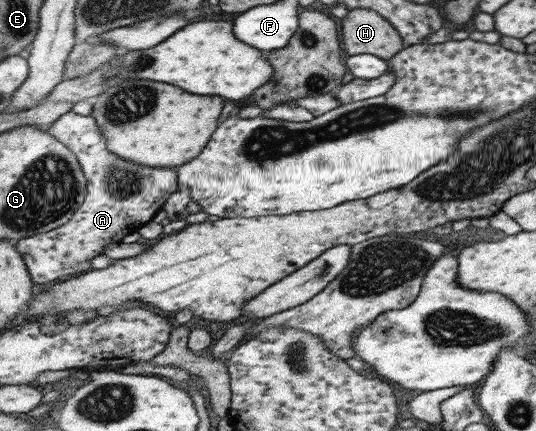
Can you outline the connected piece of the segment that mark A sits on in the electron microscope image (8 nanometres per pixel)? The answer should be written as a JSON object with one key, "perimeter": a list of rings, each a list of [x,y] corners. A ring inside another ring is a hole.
{"perimeter":[[[67,112],[49,126],[48,132],[77,154],[89,182],[89,193],[83,205],[65,225],[16,243],[33,281],[54,285],[91,271],[90,260],[103,254],[109,244],[134,238],[178,190],[179,172],[176,167],[144,166],[114,154],[91,114],[81,116]]]}

